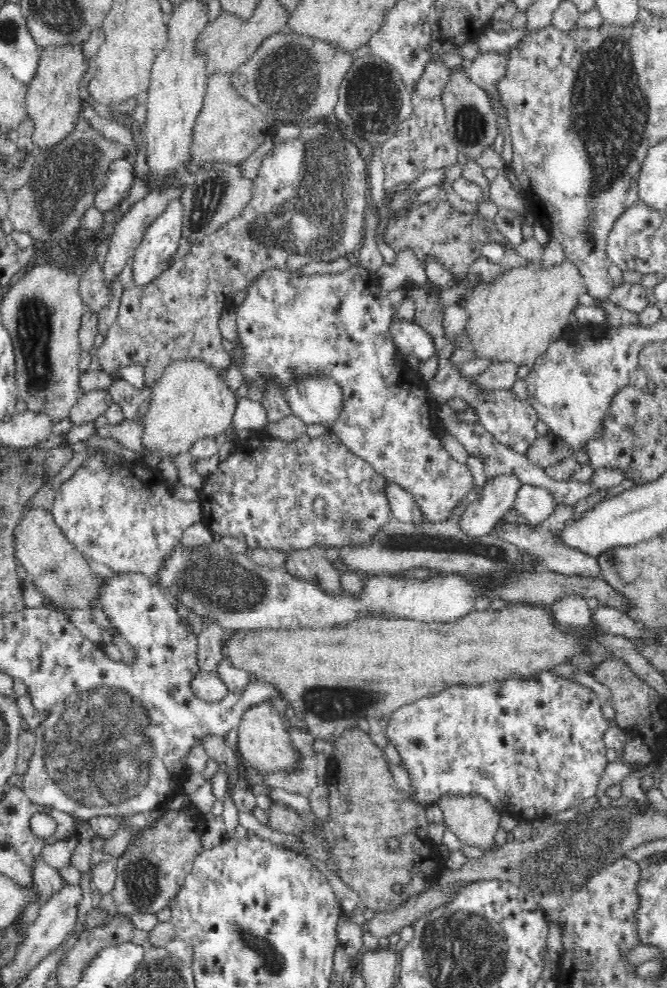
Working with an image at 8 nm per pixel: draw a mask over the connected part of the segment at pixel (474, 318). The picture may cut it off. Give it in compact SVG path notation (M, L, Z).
M565 257L560 264L540 266L540 261L529 261L526 266L506 265L506 270L498 274L492 282L478 284L470 298L464 301L464 308L468 312L466 334L468 342L476 349L476 357L492 357L496 362L514 361L516 365L532 366L533 362L548 350L553 342L560 340L568 328L570 315L584 292L584 279L578 267Z

